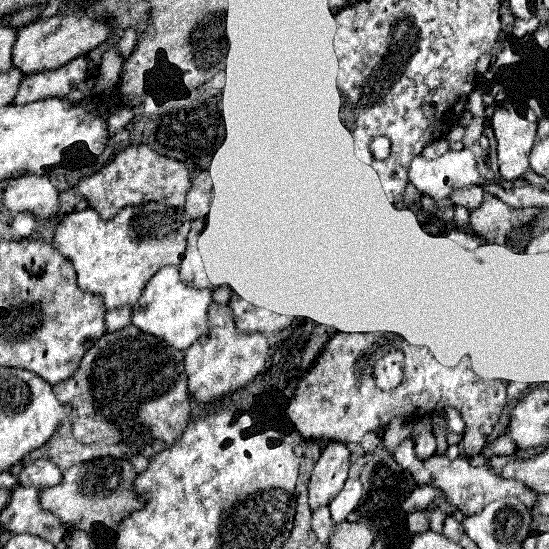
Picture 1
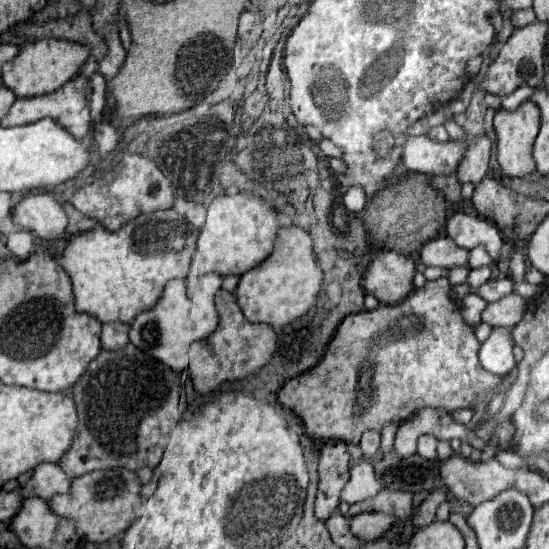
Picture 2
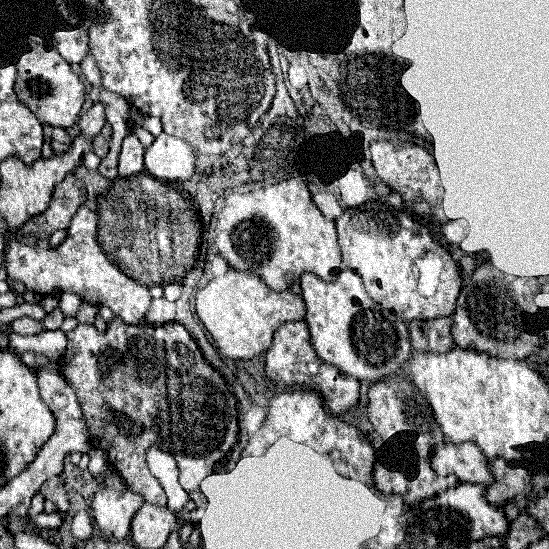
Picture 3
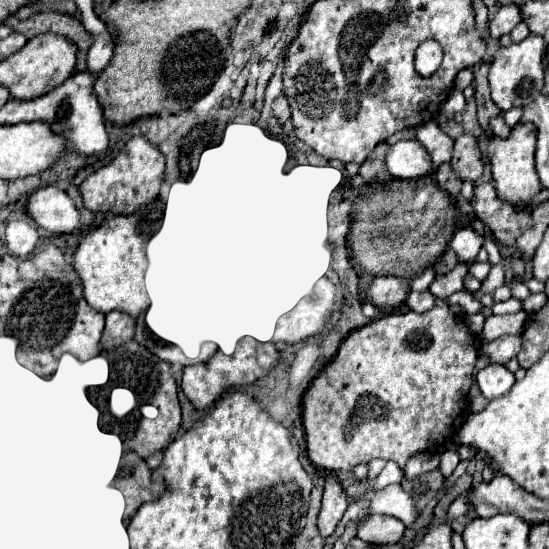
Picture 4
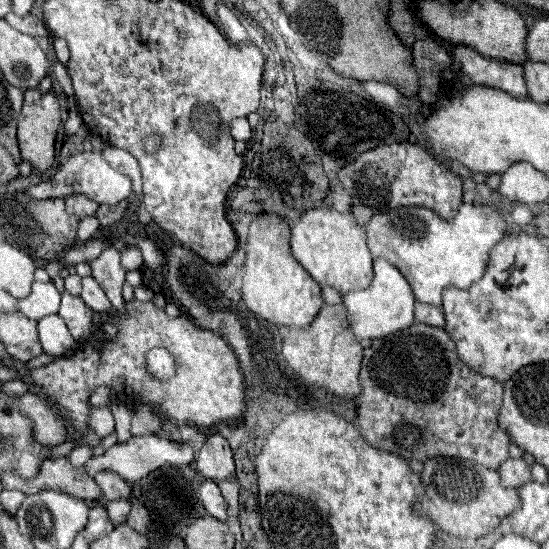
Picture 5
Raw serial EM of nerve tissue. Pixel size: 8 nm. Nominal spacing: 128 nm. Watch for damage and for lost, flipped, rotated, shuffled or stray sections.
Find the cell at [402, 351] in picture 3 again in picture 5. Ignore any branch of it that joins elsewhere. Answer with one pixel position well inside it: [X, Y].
[386, 306]

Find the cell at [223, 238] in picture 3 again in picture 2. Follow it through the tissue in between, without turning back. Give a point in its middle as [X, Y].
[238, 232]

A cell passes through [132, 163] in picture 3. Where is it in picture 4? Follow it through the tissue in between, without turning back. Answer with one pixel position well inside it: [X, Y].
[440, 147]

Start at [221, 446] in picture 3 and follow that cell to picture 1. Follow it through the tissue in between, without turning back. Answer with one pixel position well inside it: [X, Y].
[338, 401]

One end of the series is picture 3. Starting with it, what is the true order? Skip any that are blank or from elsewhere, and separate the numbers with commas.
3, 4, 2, 1, 5

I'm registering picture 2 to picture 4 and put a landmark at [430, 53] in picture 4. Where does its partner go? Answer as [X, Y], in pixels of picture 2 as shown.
[432, 41]

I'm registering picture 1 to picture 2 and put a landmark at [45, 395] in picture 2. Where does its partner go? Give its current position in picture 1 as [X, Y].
[47, 383]

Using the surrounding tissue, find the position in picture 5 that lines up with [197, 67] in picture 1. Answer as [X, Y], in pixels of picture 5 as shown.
[351, 67]

